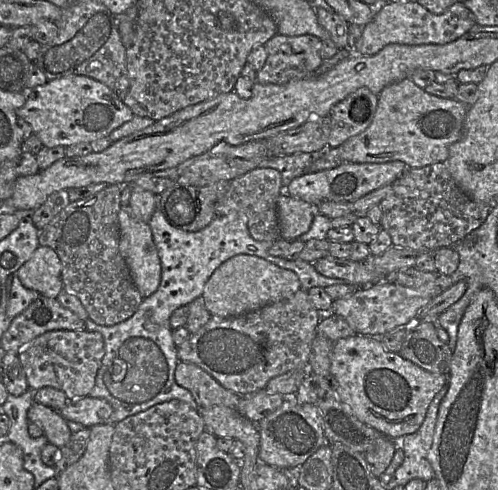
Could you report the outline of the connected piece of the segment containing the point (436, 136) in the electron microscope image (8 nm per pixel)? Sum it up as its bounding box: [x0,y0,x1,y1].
[339,78,470,168]

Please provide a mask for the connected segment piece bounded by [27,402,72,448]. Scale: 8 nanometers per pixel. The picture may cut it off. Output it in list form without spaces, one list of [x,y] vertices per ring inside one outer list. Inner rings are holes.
[[[33,402],[27,412],[29,422],[33,422],[43,429],[49,443],[63,447],[71,437],[71,430],[59,411],[46,405]]]

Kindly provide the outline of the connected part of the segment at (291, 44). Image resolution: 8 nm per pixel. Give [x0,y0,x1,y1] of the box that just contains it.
[256,33,323,84]

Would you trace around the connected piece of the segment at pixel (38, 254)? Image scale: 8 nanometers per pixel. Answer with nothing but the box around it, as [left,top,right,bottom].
[18,245,63,298]

